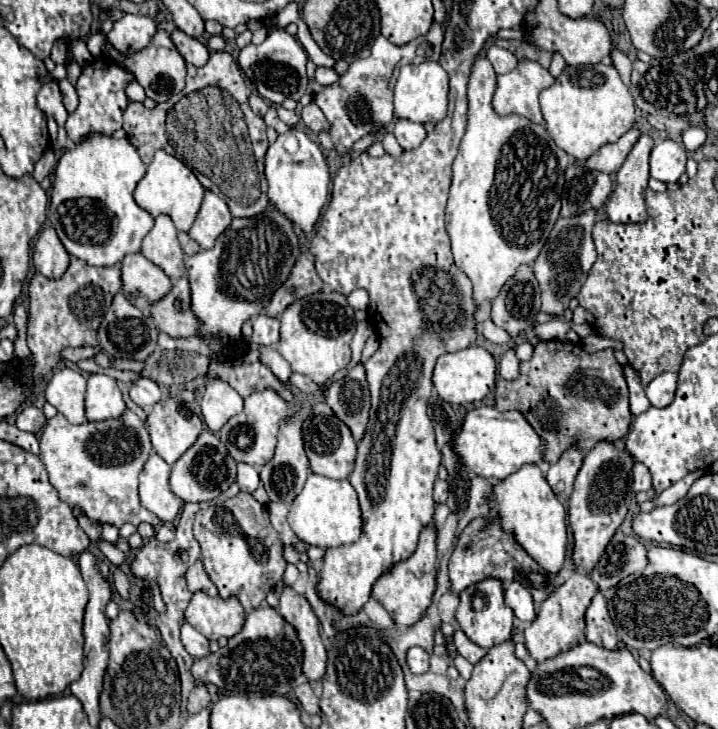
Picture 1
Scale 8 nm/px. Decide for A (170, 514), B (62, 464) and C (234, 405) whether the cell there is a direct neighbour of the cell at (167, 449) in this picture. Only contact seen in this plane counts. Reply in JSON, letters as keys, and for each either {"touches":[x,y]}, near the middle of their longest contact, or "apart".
{"A":{"touches":[161,457]},"B":{"touches":[149,436]},"C":{"touches":[201,417]}}

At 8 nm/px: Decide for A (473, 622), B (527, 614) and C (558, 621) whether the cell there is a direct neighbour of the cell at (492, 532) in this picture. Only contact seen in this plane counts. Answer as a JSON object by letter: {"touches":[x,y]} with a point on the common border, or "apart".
{"A":{"touches":[480,581]},"B":{"touches":[524,587]},"C":{"touches":[549,595]}}

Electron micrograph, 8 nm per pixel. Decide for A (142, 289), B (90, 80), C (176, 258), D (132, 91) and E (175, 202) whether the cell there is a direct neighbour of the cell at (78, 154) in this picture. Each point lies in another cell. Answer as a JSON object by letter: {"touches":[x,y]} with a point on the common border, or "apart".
{"A":{"touches":[127,255]},"B":{"touches":[91,135]},"C":{"touches":[146,234]},"D":"apart","E":{"touches":[136,201]}}

